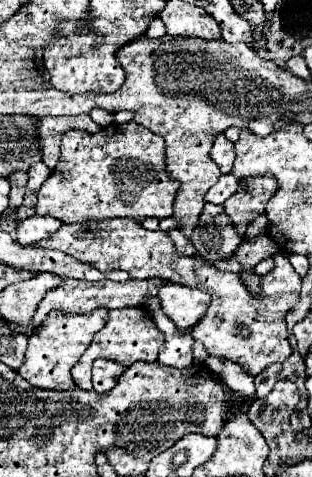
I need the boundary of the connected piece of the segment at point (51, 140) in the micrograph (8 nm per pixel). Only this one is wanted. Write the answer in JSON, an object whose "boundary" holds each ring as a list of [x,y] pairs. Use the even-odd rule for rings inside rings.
{"boundary":[[[79,114],[79,116],[61,116],[61,118],[37,118],[37,138],[41,144],[41,162],[47,168],[55,168],[59,160],[59,146],[61,146],[61,136],[71,129],[85,130],[95,133],[102,128],[91,120],[89,114]]]}

